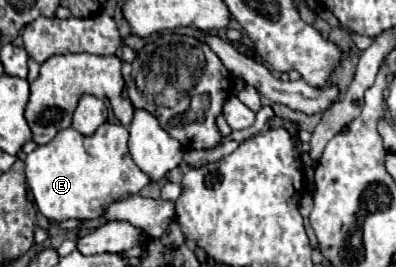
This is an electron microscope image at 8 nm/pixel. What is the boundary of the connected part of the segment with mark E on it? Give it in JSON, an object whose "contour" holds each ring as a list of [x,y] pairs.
{"contour":[[[103,123],[93,135],[81,135],[73,127],[67,127],[67,129],[59,131],[49,143],[39,145],[35,151],[31,151],[25,159],[25,177],[27,177],[27,187],[37,203],[37,209],[47,219],[55,219],[55,221],[97,219],[97,217],[101,217],[103,209],[109,203],[127,199],[129,195],[137,195],[145,185],[151,183],[151,179],[133,163],[133,159],[129,155],[127,139],[129,139],[129,133],[123,125]]]}

